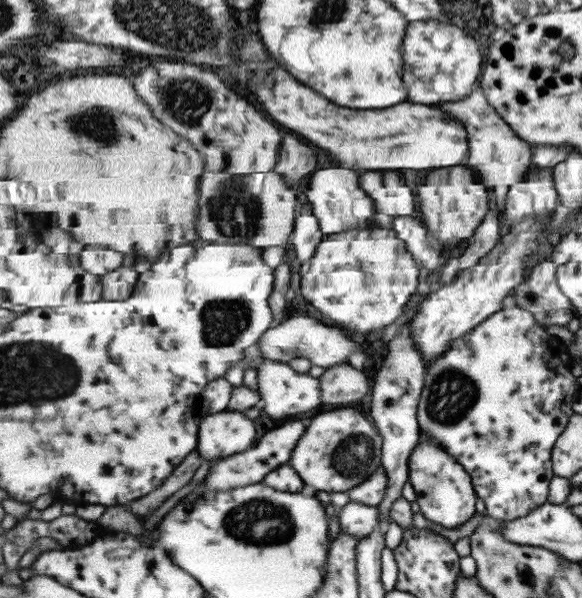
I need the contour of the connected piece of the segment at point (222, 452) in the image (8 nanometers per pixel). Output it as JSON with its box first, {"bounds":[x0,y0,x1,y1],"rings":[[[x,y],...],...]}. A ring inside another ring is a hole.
{"bounds":[199,409,258,463],"rings":[[[228,409],[206,415],[199,427],[200,457],[212,463],[250,449],[258,437],[253,419]]]}

